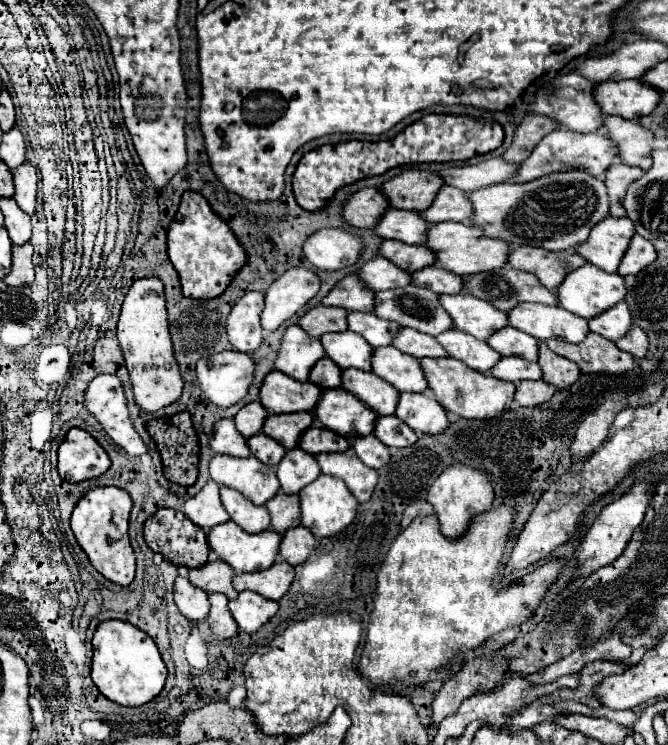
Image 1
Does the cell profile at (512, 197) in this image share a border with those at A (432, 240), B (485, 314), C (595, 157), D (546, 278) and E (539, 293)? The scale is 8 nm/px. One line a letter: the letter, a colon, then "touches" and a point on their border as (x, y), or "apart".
A: touches (489, 236)
B: apart
C: touches (555, 172)
D: touches (542, 247)
E: apart

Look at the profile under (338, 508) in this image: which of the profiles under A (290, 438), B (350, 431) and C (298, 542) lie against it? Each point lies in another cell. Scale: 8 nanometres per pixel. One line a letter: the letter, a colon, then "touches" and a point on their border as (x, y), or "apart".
A: apart
B: apart
C: touches (309, 531)

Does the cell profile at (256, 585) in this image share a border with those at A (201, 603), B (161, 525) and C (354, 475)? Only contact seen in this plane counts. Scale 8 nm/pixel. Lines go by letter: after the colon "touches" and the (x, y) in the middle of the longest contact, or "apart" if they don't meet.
A: apart
B: apart
C: apart

